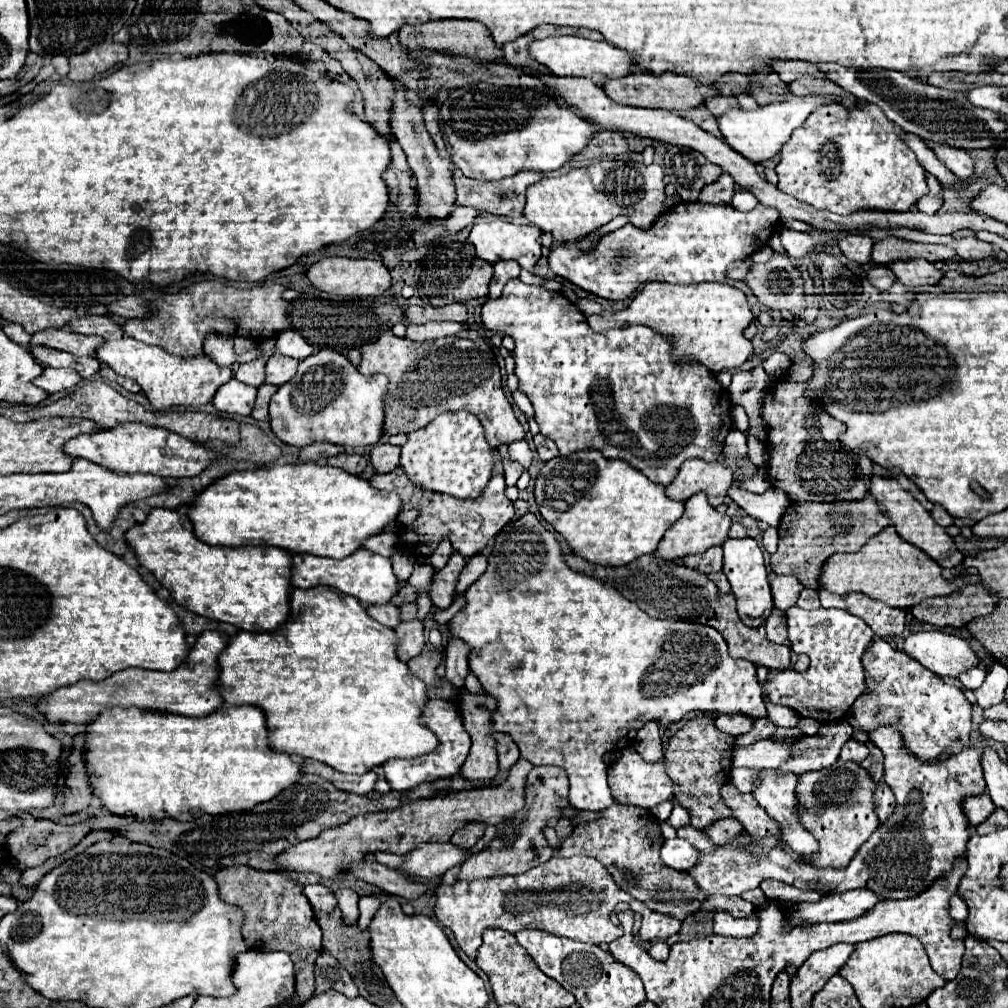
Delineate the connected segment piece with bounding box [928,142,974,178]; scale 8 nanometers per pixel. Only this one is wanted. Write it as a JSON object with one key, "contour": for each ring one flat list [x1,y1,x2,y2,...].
{"contour":[[928,142,928,146,938,154,938,158,958,176,958,178,972,178,974,176,974,162,964,150,954,150,950,146]]}

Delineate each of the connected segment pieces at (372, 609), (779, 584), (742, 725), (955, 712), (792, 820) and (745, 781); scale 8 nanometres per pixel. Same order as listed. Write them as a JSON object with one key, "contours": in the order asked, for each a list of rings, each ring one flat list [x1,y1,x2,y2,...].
{"contours":[[[376,604,376,606,366,606,366,612,370,618,374,618,376,622,388,626,388,628,396,628,400,622,400,608,396,608,394,604]],[[772,576,770,586,772,586,774,606,780,608,782,612,786,612,790,606,796,604,799,594,804,588,802,582,794,576]],[[718,716,716,718,716,728,720,732,728,732,732,736,740,736,752,730,754,720,746,718,746,716]],[[886,640,872,642,862,654,862,666,870,678,864,697,854,702,846,717,850,725,865,732,876,726,892,726,902,734,904,748,922,760,934,760,946,748,956,750,956,754,968,748,972,704,960,688,946,684,940,676,922,668,906,652,892,648]],[[762,770,762,784,752,792,754,798,758,800,758,804,766,810,766,814,778,824,780,830,780,842,790,848,792,852,800,854,800,856,814,856,818,852,818,840,802,826,800,816,798,816,798,800,796,800,796,784,798,778,794,774,784,774,778,776,774,770]],[[734,768,730,772,730,780,740,792,752,792,756,782,756,772,750,768]]]}

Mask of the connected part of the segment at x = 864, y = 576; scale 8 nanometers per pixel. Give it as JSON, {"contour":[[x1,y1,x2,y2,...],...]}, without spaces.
{"contour":[[888,526,880,534,876,534,860,552,830,556,822,566,818,588,830,590,834,594,862,592,892,608,904,610,912,608,914,604,920,604,924,598,946,596,958,590,958,584,946,584,942,568,926,552,902,540,898,532,892,526]]}

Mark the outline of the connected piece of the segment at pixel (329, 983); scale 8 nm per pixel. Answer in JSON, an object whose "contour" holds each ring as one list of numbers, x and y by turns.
{"contour":[[320,954,314,966,314,976,316,976,316,994,322,994,326,990,338,990,348,998,358,996,358,988,352,982,350,974,346,972,346,968,342,968,338,964,338,960,334,960,334,956,330,954]]}

